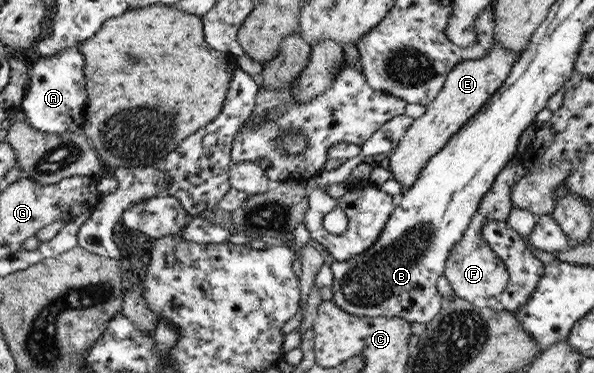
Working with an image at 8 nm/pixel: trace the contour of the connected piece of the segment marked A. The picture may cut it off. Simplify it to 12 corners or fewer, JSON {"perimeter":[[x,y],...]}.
{"perimeter":[[76,46],[33,64],[21,104],[32,129],[83,129],[84,56]]}

